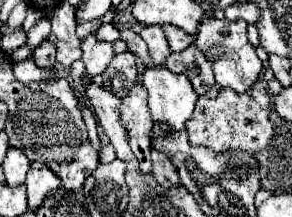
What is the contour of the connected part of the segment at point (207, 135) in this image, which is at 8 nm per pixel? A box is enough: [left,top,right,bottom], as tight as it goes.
[186,81,274,155]

